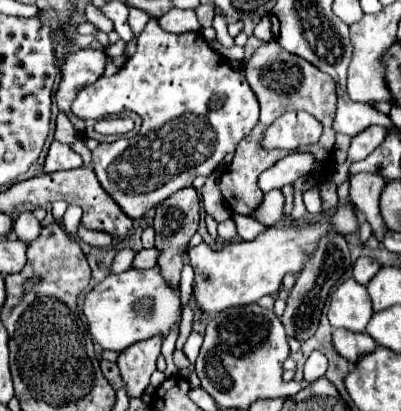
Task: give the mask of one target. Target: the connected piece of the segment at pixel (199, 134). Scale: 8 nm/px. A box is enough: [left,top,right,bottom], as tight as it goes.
[72,19,258,219]

